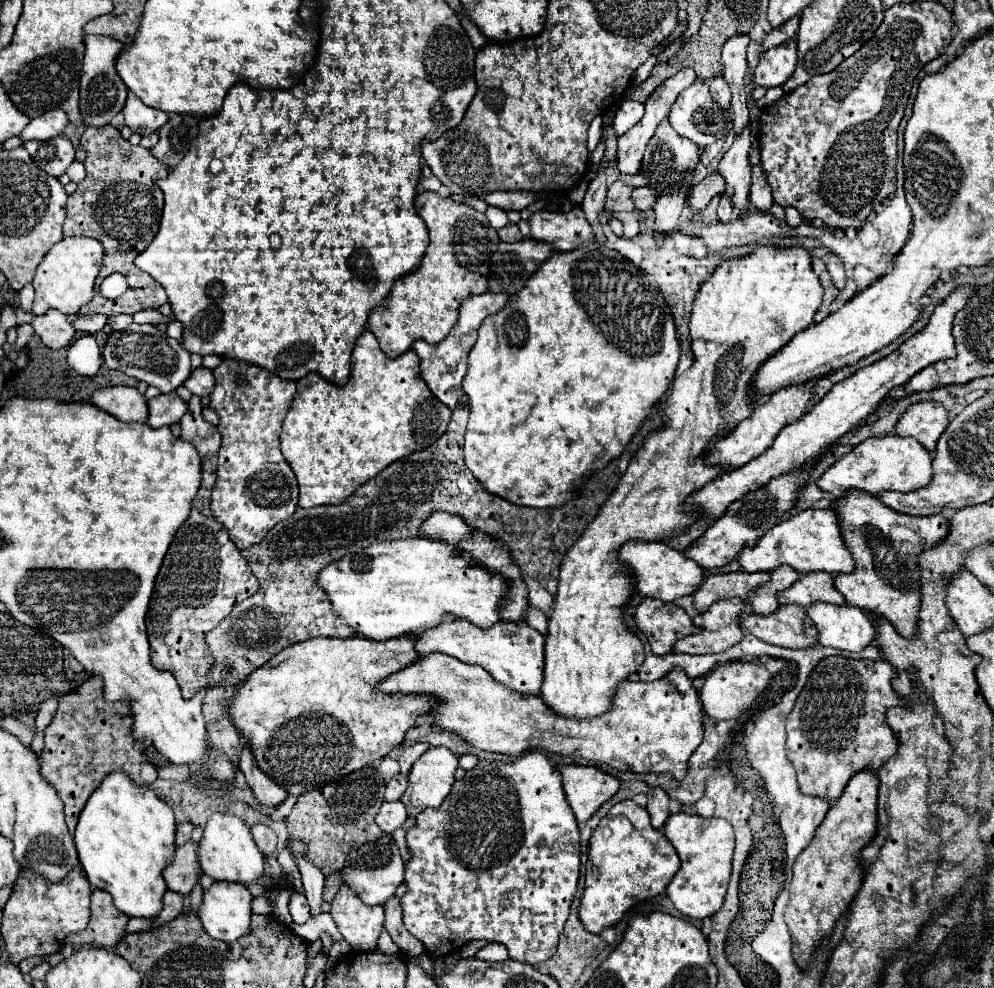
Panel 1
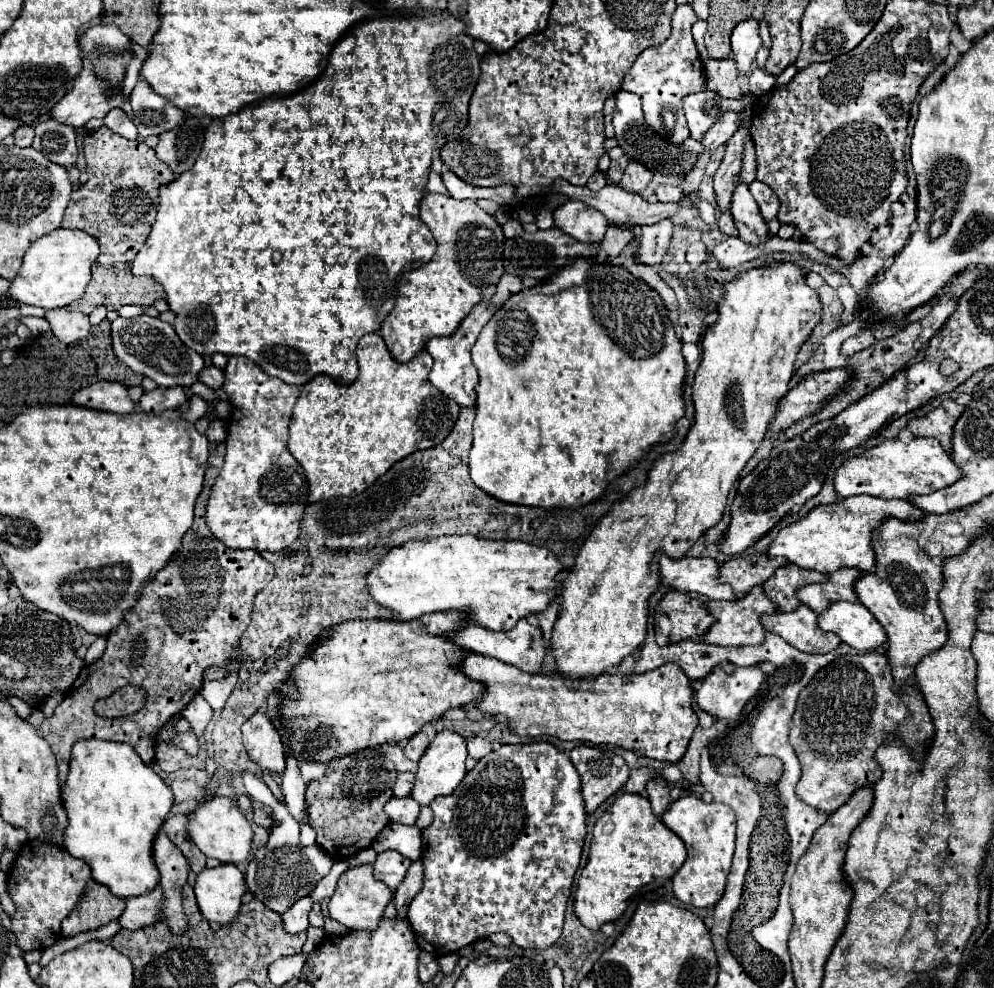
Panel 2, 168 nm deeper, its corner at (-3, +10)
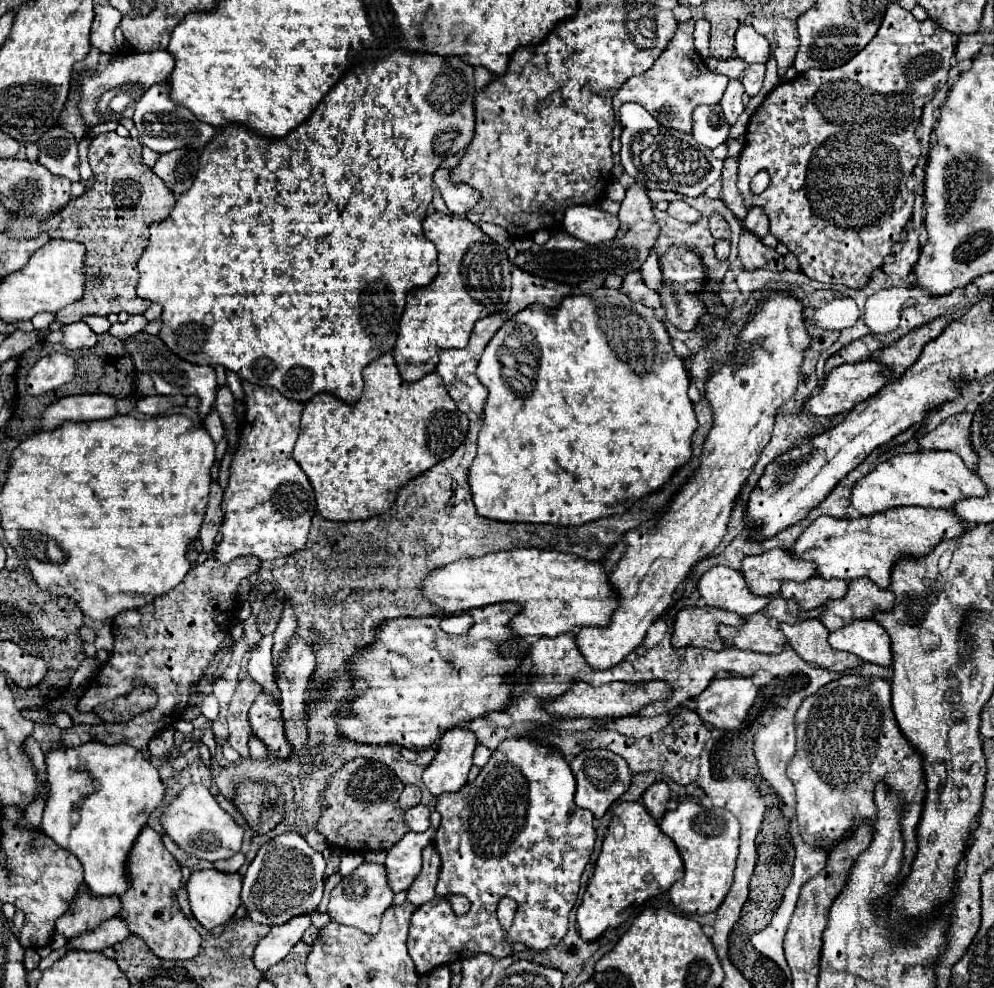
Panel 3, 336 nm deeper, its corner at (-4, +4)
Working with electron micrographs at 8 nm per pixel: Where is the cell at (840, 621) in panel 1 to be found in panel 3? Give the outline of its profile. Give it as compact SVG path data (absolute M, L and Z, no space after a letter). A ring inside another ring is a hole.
M852 620L842 630L832 632L828 642L832 648L850 652L864 662L878 666L892 664L890 636L876 620Z

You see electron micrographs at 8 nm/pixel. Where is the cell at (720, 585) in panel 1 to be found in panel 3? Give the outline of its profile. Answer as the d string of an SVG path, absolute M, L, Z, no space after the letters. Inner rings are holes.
M772 548L758 556L748 556L742 562L742 572L756 596L774 596L780 592L780 586L786 580L804 582L806 578L816 576L814 564L794 560L790 550L782 548Z

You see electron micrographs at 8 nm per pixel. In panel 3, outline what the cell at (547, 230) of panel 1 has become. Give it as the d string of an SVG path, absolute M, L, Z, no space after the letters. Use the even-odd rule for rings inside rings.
M570 206L564 214L564 230L586 244L612 240L618 228L618 218L598 206Z

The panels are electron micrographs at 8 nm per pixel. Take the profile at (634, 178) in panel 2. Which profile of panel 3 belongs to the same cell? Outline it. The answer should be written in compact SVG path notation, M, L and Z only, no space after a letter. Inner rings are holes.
M634 184L626 190L626 198L622 200L620 212L622 212L622 218L620 218L622 228L618 230L616 238L612 238L610 242L590 246L586 242L570 236L568 232L554 232L544 246L534 244L530 250L520 252L514 260L514 264L530 274L550 278L556 282L564 282L564 284L572 284L572 286L576 286L584 280L592 280L592 278L604 280L610 274L616 274L622 278L622 276L626 276L626 272L638 270L642 266L642 262L648 258L650 250L656 246L660 224L652 212L652 202L650 202L646 190L642 188L642 184Z

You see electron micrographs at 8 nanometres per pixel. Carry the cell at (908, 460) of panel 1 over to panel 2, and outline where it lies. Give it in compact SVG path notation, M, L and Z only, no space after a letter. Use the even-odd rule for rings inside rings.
M913 438L911 442L885 440L863 454L845 460L833 476L833 486L839 496L849 498L869 494L879 498L909 498L913 494L929 494L945 488L961 478L961 470L953 464L951 456L941 448L935 438Z

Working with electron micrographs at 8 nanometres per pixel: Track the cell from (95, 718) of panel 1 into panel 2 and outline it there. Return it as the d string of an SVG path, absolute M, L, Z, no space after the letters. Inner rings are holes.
M223 442L217 444L209 452L209 464L207 464L207 472L205 472L205 488L197 498L193 526L183 536L181 550L177 552L177 556L173 560L169 560L169 564L165 568L161 568L151 582L145 584L137 604L129 612L125 612L125 622L107 636L107 648L105 648L103 656L97 662L87 664L81 670L81 674L77 676L77 682L65 694L65 700L55 708L53 716L45 718L41 724L41 734L49 742L53 754L57 758L61 786L65 786L65 782L67 782L69 758L71 758L73 744L79 740L87 740L87 738L101 738L101 740L129 744L139 754L139 758L143 758L145 764L153 764L155 762L155 740L157 740L155 736L157 736L157 732L161 730L161 726L167 720L171 720L177 712L181 712L193 700L193 696L201 690L203 672L211 666L223 666L223 668L227 668L227 676L233 676L239 670L237 644L239 644L241 634L245 632L245 626L249 624L249 616L253 610L253 598L275 576L275 568L265 558L261 558L261 554L257 550L229 550L221 540L213 538L213 534L209 532L209 526L205 522L205 506L207 506L209 490L211 490L217 474L221 472L223 456L225 456ZM137 634L145 638L143 660L141 660L141 668L129 670L127 666L129 666L129 658L131 658L131 650L133 650L133 640L137 638ZM125 684L141 686L147 692L147 700L145 700L143 708L139 712L135 712L133 716L123 716L123 718L113 718L113 720L97 716L93 712L95 702L99 698L111 696L117 688L121 688Z

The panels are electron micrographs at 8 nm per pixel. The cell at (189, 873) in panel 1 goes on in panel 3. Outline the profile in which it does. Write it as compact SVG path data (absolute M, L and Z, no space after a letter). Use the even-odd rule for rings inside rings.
M144 826L126 858L126 870L130 888L120 896L122 908L118 916L128 922L130 934L136 934L146 942L146 946L162 960L190 960L200 950L200 934L192 928L190 920L180 912L176 902L176 892L184 886L180 864L164 848L162 838L152 828Z

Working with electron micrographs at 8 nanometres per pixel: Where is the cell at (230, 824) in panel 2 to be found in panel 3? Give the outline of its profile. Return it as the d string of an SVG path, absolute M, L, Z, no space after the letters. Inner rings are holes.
M188 784L186 788L182 788L174 796L174 800L164 808L160 816L160 824L178 848L182 848L184 852L196 858L204 858L210 862L230 858L232 854L240 852L242 846L244 830L236 826L232 816L220 808L220 804L212 798L208 788L202 784Z

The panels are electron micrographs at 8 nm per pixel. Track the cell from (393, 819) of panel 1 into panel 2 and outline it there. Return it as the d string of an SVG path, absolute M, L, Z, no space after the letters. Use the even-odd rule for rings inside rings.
M393 796L387 804L385 804L385 814L389 816L391 822L399 822L399 824L415 824L417 814L419 814L419 804L411 798L397 798Z

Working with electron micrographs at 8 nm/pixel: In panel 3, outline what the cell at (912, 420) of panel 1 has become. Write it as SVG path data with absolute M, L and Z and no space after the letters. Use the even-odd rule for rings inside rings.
M954 414L948 420L944 420L936 430L922 436L920 448L922 450L950 450L958 454L970 470L976 470L978 466L978 454L974 452L970 444L970 424L972 414Z

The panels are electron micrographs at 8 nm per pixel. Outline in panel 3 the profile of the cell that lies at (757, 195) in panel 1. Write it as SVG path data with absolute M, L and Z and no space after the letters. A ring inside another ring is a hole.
M752 208L742 226L750 228L750 232L754 232L758 238L764 238L768 234L768 220L766 220L766 214L762 212L762 208Z

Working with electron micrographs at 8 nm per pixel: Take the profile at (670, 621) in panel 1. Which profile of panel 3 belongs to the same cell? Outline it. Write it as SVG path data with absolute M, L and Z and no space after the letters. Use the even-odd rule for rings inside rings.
M694 606L678 612L674 622L672 644L674 646L700 646L710 650L722 650L726 642L718 636L720 624L740 626L744 622L742 616L736 616L726 610L710 608L710 606Z

